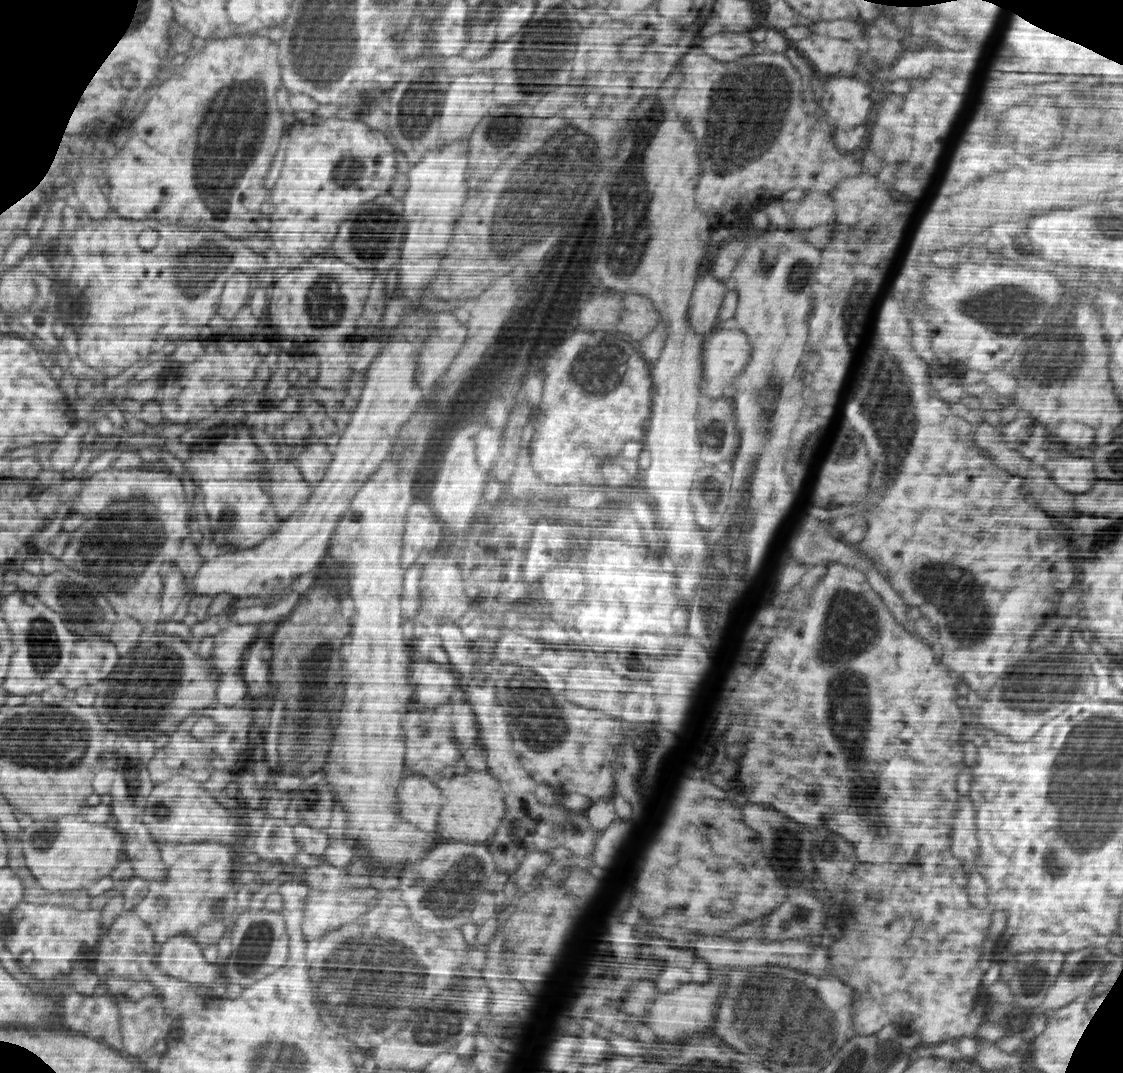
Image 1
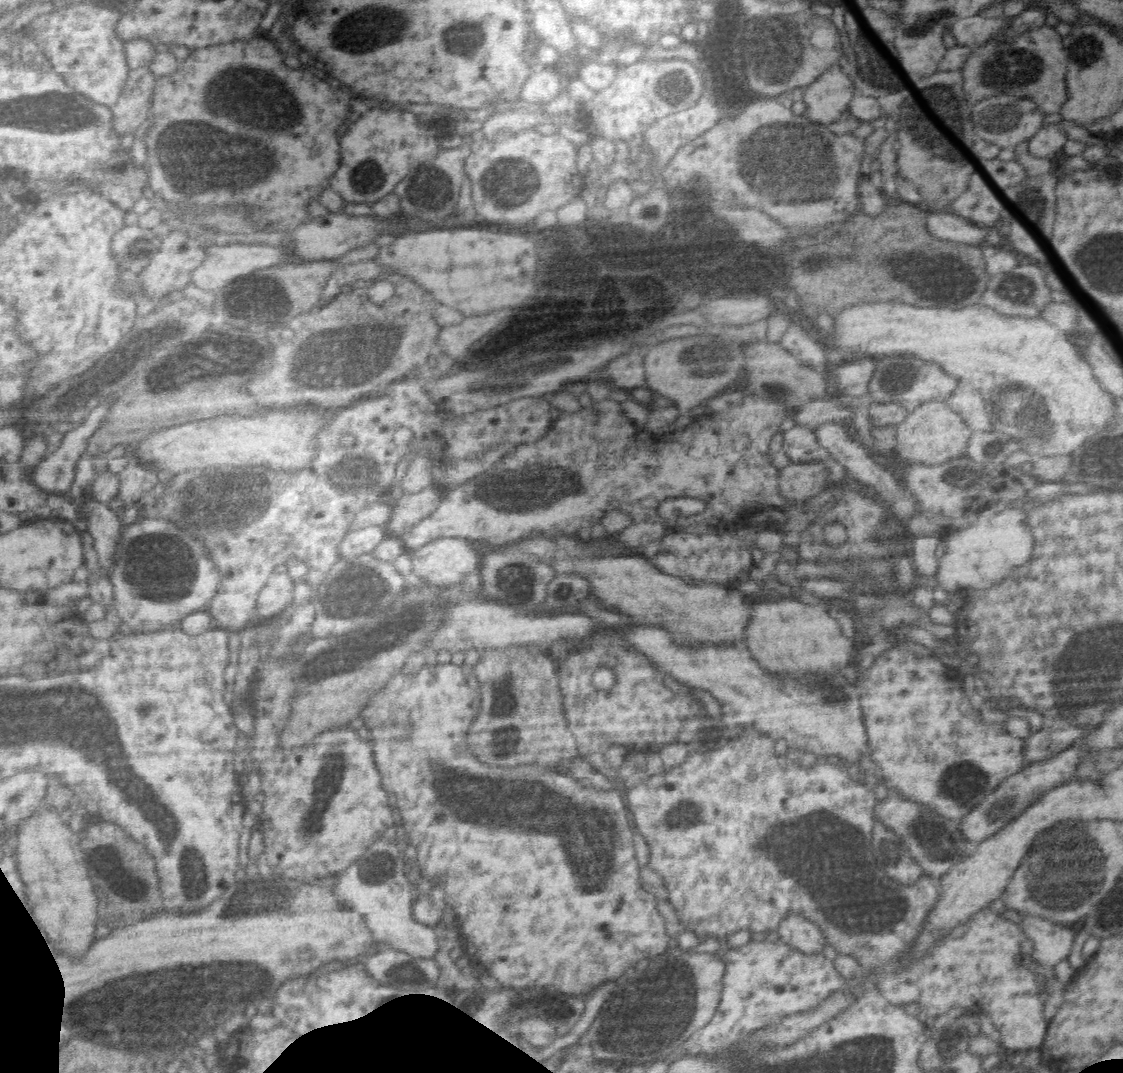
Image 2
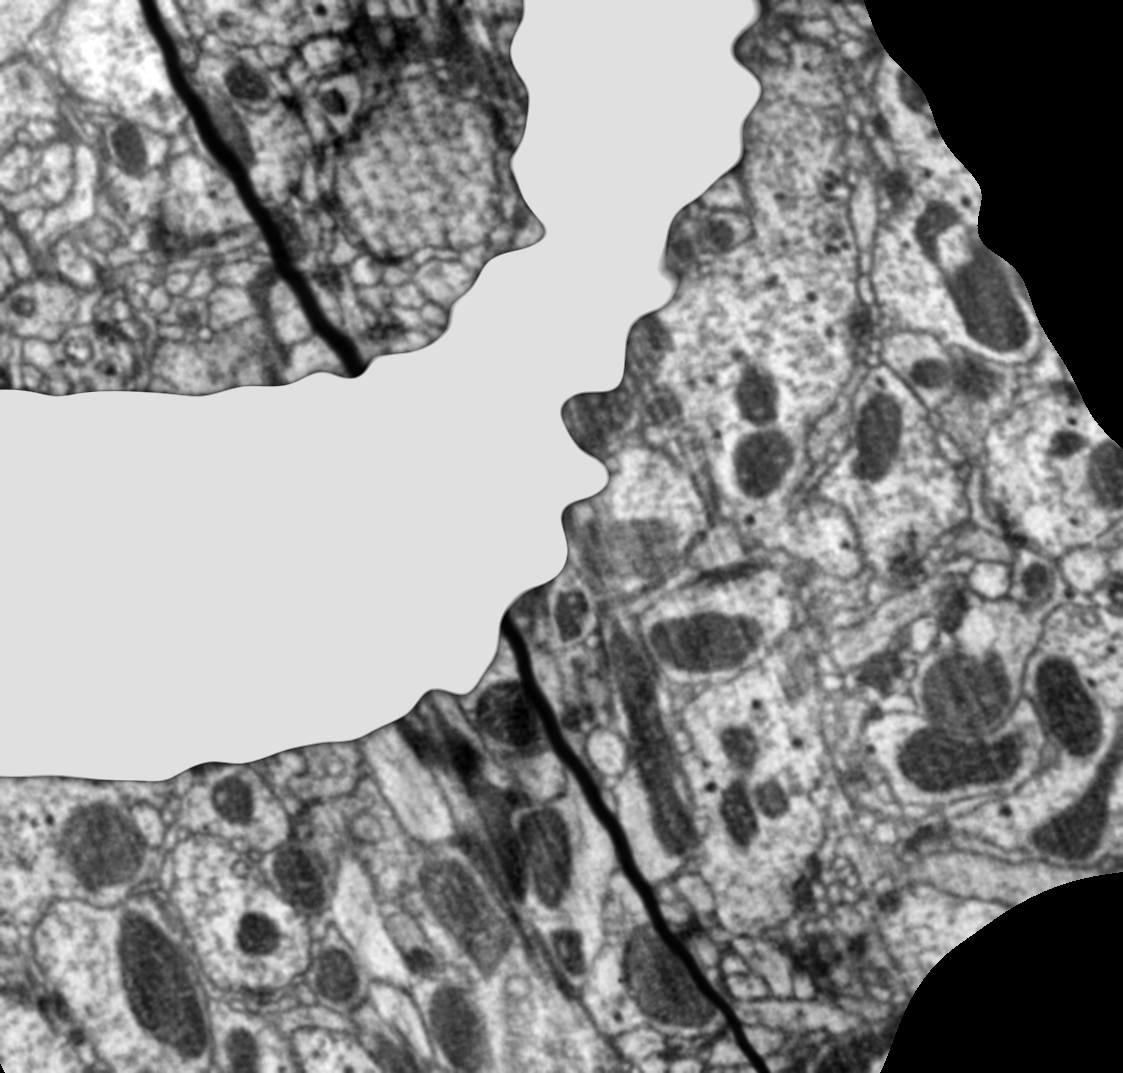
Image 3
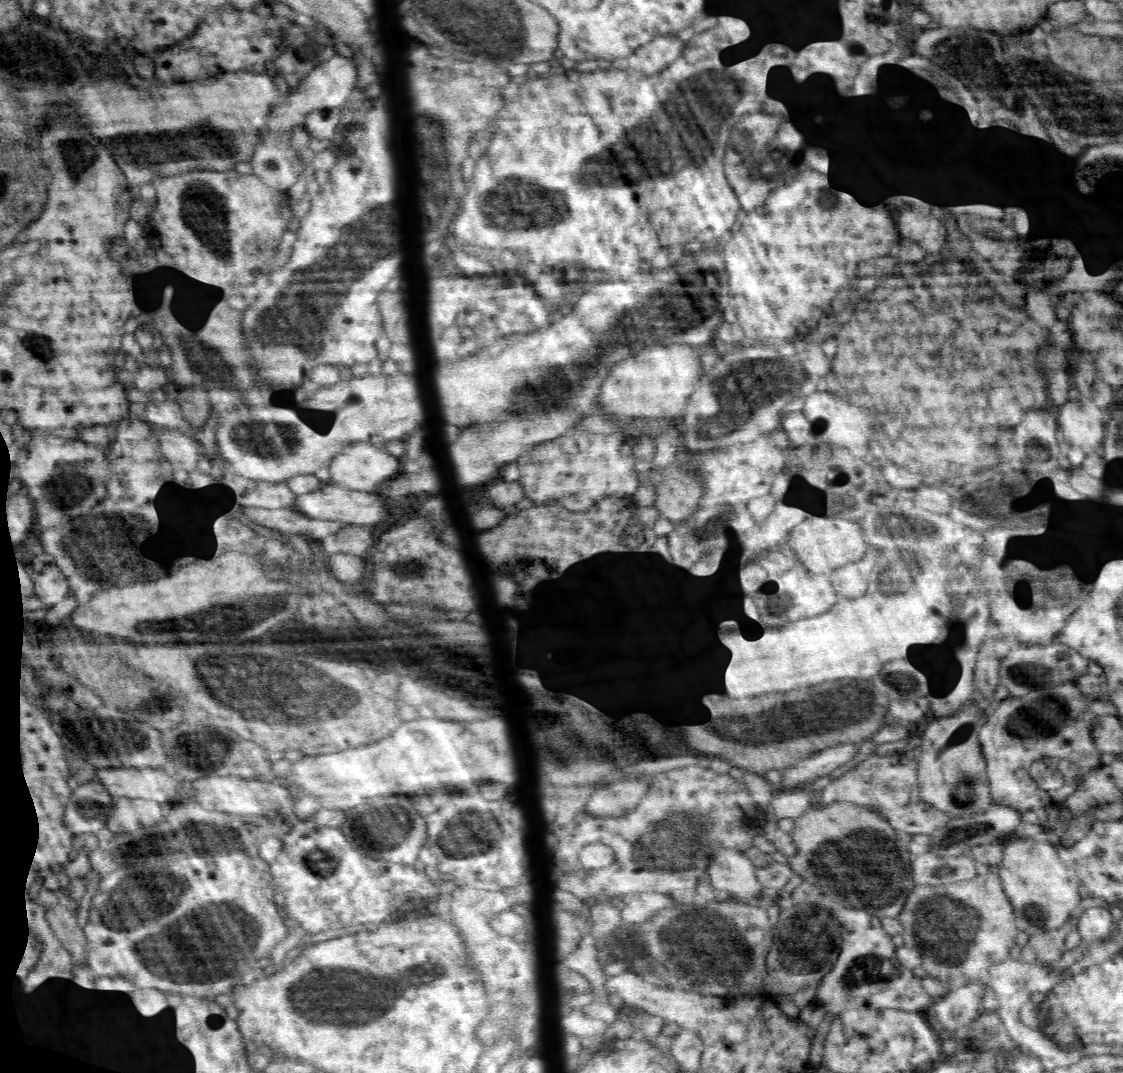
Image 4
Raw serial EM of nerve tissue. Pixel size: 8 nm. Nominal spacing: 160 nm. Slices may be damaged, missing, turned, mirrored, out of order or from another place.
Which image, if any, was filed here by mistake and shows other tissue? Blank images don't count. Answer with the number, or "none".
none

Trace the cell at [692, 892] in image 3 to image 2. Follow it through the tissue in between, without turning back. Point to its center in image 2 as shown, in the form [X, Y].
[279, 593]

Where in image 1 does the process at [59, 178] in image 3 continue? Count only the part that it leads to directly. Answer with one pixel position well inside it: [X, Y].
[180, 959]

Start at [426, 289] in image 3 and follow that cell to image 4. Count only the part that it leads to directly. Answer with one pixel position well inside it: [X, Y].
[847, 425]

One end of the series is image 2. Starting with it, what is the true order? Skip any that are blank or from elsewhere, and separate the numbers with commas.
2, 4, 1, 3

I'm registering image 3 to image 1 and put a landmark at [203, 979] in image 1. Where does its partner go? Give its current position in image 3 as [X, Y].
[84, 129]

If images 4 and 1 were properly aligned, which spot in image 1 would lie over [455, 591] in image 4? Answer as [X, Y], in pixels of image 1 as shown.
[568, 390]

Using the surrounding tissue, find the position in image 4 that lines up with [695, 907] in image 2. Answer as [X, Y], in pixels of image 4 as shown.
[533, 104]

